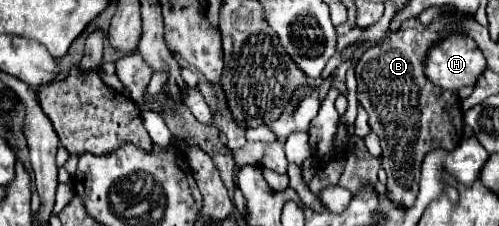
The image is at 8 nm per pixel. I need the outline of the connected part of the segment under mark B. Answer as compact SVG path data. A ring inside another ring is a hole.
M434 19L428 27L400 27L384 43L370 47L356 65L358 101L368 111L370 129L380 137L382 167L388 175L388 195L402 207L412 207L416 201L424 155L430 149L454 149L464 135L464 111L458 93L432 85L422 67L426 49L440 33L444 37L452 31L456 31L456 27L450 27L448 19Z

